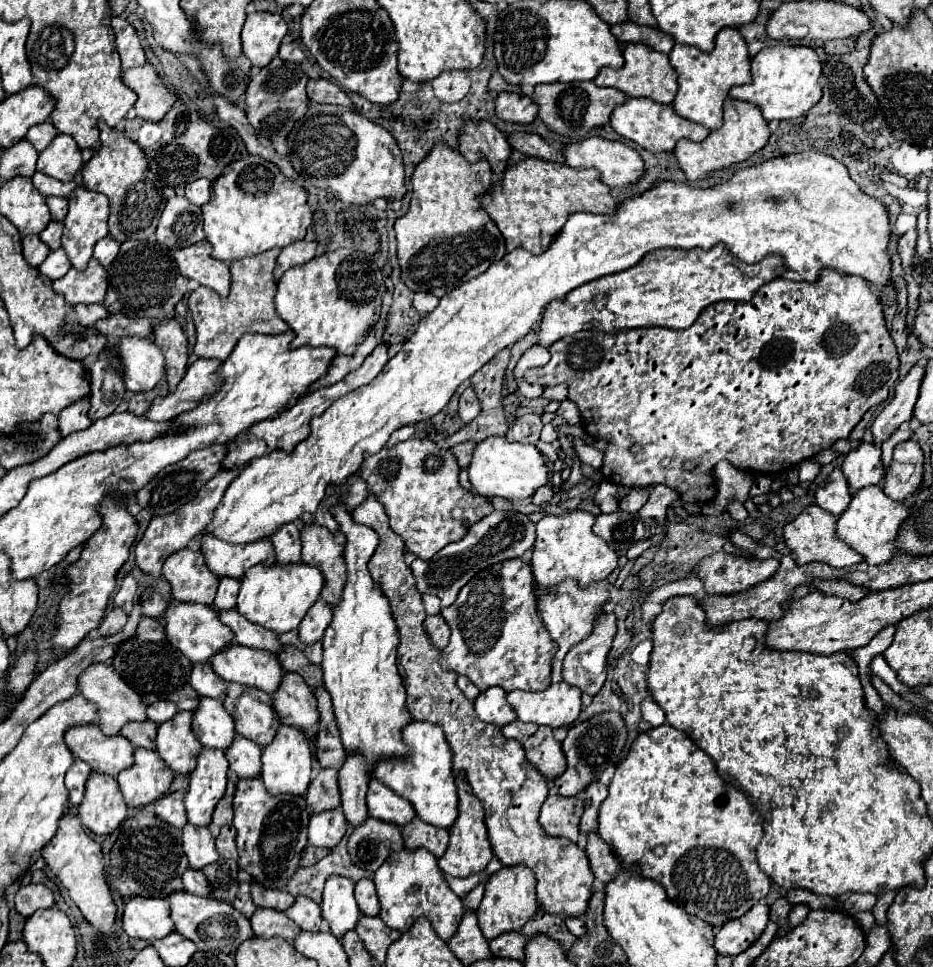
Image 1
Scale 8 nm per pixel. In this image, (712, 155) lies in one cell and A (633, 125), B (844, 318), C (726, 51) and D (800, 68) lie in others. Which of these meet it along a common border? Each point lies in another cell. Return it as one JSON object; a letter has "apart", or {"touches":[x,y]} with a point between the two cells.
{"A":{"touches":[690,140]},"B":"apart","C":{"touches":[722,115]},"D":{"touches":[750,103]}}

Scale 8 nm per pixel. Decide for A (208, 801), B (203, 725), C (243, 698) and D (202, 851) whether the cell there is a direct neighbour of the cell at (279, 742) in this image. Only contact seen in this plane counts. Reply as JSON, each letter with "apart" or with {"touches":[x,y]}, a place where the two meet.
{"A":"apart","B":"apart","C":{"touches":[273,736]},"D":"apart"}

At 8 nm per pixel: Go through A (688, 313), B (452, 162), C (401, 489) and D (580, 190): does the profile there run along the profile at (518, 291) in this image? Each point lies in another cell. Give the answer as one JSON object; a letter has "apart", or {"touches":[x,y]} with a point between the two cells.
{"A":{"touches":[658,249]},"B":{"touches":[474,277]},"C":{"touches":[370,454]},"D":{"touches":[560,229]}}

